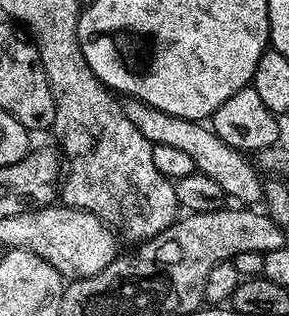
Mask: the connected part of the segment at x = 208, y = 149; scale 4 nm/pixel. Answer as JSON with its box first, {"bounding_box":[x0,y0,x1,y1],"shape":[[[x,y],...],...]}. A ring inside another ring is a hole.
{"bounding_box":[125,100,263,208],"shape":[[[130,100],[125,103],[126,115],[132,124],[140,131],[140,136],[148,140],[151,146],[169,144],[172,148],[185,152],[191,158],[197,173],[209,176],[216,180],[220,188],[224,188],[227,199],[236,201],[243,207],[250,208],[263,201],[263,175],[254,171],[254,166],[249,162],[243,151],[232,148],[220,140],[220,136],[209,125],[201,121],[193,122],[180,116],[172,116],[168,112],[160,112],[147,105],[146,102]]]}

